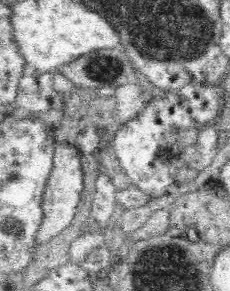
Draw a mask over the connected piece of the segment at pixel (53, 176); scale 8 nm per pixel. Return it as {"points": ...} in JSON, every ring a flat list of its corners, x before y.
{"points":[[54,143,52,167,44,181,44,189,42,189,39,202,43,215,40,227,36,230,36,241,42,243,58,233,65,233,64,227,68,227,74,218,83,191,81,156,81,152,72,145]]}

